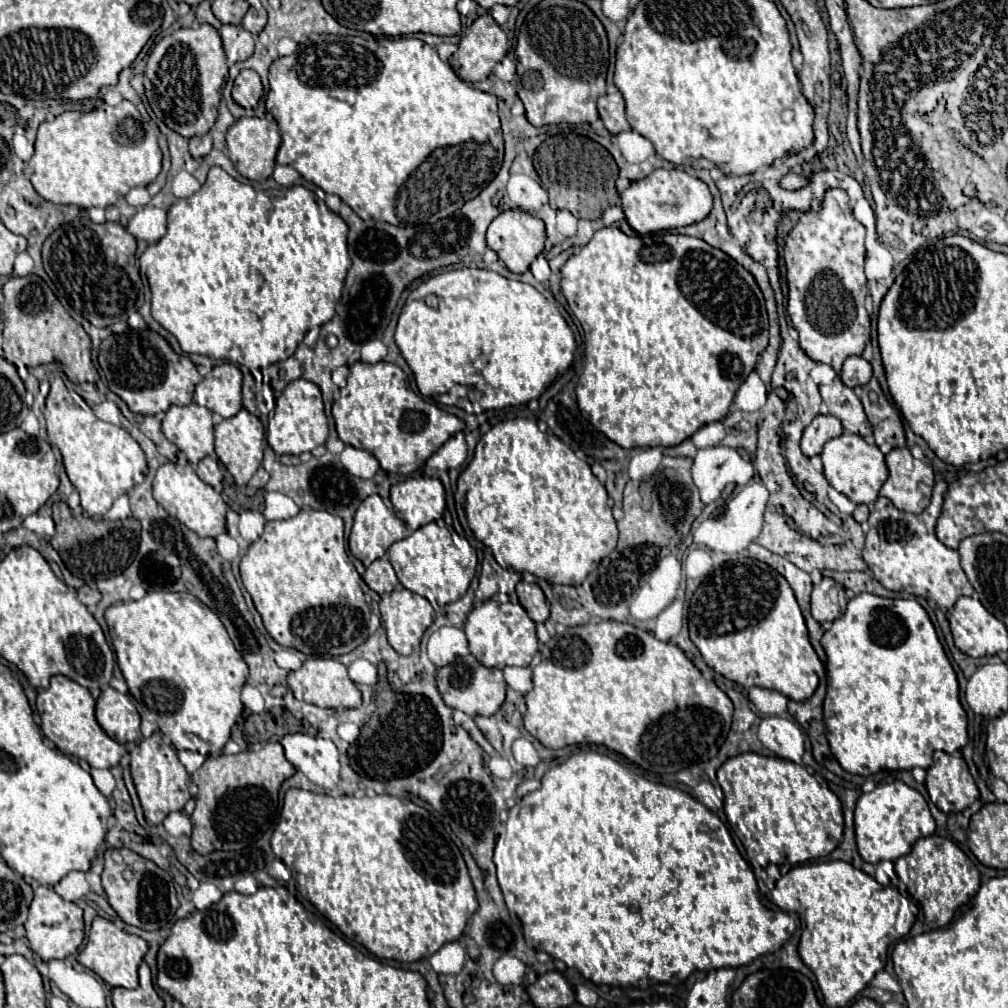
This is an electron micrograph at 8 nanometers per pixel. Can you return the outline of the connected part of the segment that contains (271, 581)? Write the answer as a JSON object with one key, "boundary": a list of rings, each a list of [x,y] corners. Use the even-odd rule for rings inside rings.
{"boundary":[[[299,511],[297,517],[291,517],[291,519],[285,519],[285,521],[269,521],[265,525],[265,531],[263,535],[249,545],[247,553],[243,555],[241,559],[241,579],[243,579],[243,585],[245,589],[251,593],[253,597],[253,603],[255,603],[255,609],[259,611],[261,619],[263,619],[263,625],[267,629],[267,633],[279,643],[279,645],[285,645],[285,647],[293,647],[293,649],[299,649],[301,653],[307,653],[307,655],[315,655],[315,657],[337,657],[337,655],[345,655],[345,653],[351,653],[355,647],[359,647],[361,643],[367,641],[369,637],[369,629],[367,629],[367,623],[369,623],[369,617],[371,617],[371,609],[365,601],[365,595],[361,591],[361,577],[355,569],[355,565],[351,563],[349,555],[346,550],[346,540],[344,537],[344,522],[341,521],[341,517],[337,515],[331,515],[327,511]]]}

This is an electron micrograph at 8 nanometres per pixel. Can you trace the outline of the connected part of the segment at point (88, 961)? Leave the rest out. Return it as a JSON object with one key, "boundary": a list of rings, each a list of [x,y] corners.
{"boundary":[[[95,917],[91,931],[89,931],[89,939],[85,949],[79,953],[77,961],[91,969],[93,973],[97,973],[107,985],[111,987],[127,987],[127,989],[135,989],[137,983],[137,967],[139,961],[143,959],[143,955],[147,953],[147,943],[131,933],[125,933],[123,929],[119,929],[115,923],[103,919],[103,917]]]}

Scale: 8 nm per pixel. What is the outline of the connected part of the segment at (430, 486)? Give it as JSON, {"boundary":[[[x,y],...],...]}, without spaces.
{"boundary":[[[419,477],[393,485],[389,495],[393,509],[411,531],[437,521],[445,509],[445,489],[439,479]]]}

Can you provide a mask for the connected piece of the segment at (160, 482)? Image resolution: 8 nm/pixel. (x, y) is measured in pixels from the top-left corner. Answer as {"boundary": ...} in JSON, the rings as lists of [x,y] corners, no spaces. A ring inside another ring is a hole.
{"boundary":[[[171,462],[161,465],[161,469],[157,469],[153,479],[153,497],[169,515],[177,517],[185,527],[195,531],[199,537],[217,537],[225,533],[227,505],[211,485],[203,483],[197,477],[191,465],[180,466]]]}

